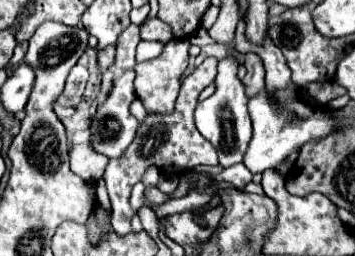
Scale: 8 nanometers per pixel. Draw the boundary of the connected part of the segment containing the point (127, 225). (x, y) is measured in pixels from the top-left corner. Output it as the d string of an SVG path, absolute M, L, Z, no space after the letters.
M207 58L201 66L195 68L193 74L189 74L183 82L181 82L181 90L179 90L179 98L175 102L175 112L167 114L167 116L157 116L157 120L149 120L145 118L143 124L139 126L133 142L129 144L129 148L125 150L125 154L121 158L111 158L109 164L105 166L105 186L113 204L113 214L111 214L111 224L117 236L125 236L131 232L131 218L137 214L137 210L131 208L129 204L129 196L131 190L137 182L141 182L145 170L149 166L155 166L161 174L165 176L181 176L191 172L195 166L207 164L207 166L215 166L217 162L217 152L213 148L213 144L209 140L205 140L193 122L193 112L197 106L197 98L199 92L209 86L217 76L217 60L215 58Z

